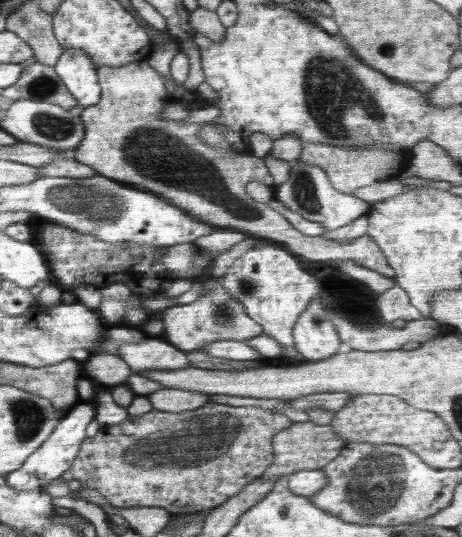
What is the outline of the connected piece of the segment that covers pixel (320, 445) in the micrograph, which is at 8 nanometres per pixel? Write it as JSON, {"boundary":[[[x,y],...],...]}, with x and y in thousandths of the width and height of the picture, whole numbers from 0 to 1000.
{"boundary":[[[632,786],[628,795],[593,808],[589,818],[589,836],[593,836],[593,857],[584,868],[565,881],[567,892],[593,892],[593,888],[626,886],[654,875],[693,875],[708,862],[714,862],[749,825],[723,806],[723,799],[712,791],[684,791],[667,786]]]}

